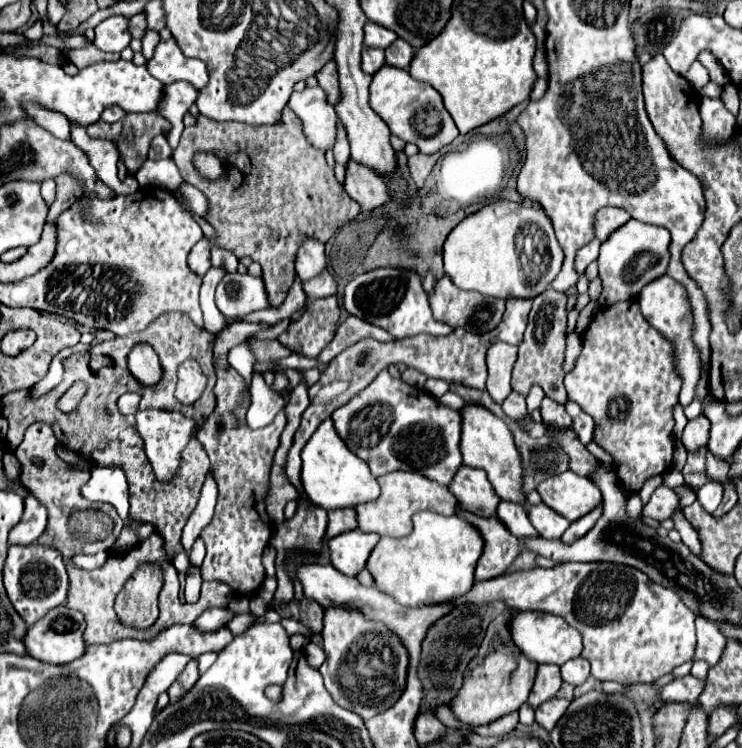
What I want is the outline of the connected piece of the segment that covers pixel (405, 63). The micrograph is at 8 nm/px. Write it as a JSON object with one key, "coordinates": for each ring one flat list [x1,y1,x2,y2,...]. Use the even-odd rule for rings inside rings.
{"coordinates":[[396,39,396,41,386,49,386,63,392,65,392,67,408,69,414,53,416,53,416,49,414,49,412,45,408,45,408,41]]}

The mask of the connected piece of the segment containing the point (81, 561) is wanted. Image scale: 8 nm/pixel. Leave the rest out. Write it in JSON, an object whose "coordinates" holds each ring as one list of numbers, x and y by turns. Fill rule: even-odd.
{"coordinates":[[96,553,96,555,76,555,72,561,80,567,80,569,98,569,106,563,110,555,108,553]]}

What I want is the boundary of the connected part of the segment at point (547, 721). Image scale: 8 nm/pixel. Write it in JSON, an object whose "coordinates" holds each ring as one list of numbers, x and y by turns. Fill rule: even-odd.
{"coordinates":[[558,697,544,701,544,703,536,709,536,723,538,723,540,727,544,727,546,731,552,731,554,725,558,723,558,719,566,713,568,705,570,705,568,699,558,699]]}

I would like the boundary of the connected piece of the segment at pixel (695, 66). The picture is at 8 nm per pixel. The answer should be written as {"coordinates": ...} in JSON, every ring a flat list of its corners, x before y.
{"coordinates":[[694,61,690,66,688,72,685,75,688,82,694,87,694,89,700,91,708,81,710,81,710,75,708,75,708,69,700,63,700,61]]}

